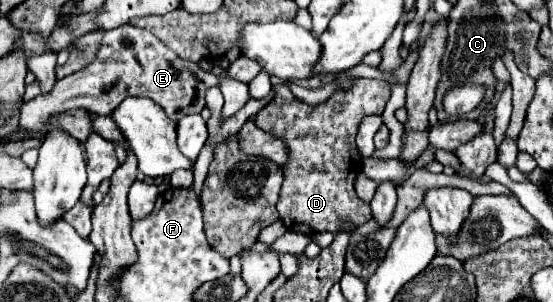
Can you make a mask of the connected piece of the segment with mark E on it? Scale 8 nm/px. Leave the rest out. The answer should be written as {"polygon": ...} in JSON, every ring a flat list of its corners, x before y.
{"polygon":[[123,24,105,32,99,54,87,68,57,80,51,92,39,94,23,104,19,130,41,132,53,116,73,108,87,108,93,114,109,116,123,96,147,96,165,108,167,116,177,122,187,114,201,112,205,108,207,88,219,86,221,80,221,76,201,70,195,62,175,56,175,52,167,50,149,30]]}

